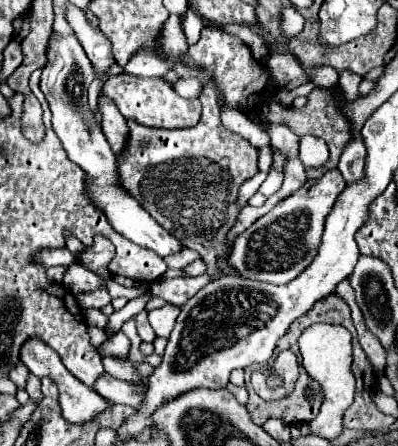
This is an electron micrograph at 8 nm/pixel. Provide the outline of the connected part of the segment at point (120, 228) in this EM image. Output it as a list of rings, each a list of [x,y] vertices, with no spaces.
[[[75,36],[51,38],[49,48],[47,48],[47,64],[41,76],[41,90],[45,92],[45,98],[53,114],[53,120],[51,120],[53,130],[59,136],[69,160],[73,160],[85,172],[87,198],[97,210],[105,214],[113,230],[125,236],[127,240],[157,252],[161,258],[167,254],[175,254],[183,246],[171,234],[167,234],[167,230],[163,230],[151,218],[151,214],[121,186],[115,156],[99,124],[95,122],[93,112],[87,108],[87,88],[93,82],[93,78],[95,78],[95,70],[87,54],[83,54],[83,48],[79,46],[79,40]]]

